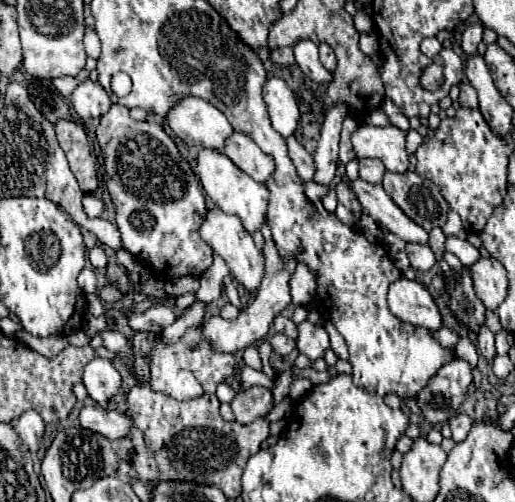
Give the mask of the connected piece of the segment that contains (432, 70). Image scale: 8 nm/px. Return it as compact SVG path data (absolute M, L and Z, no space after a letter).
M429 65L425 71L423 71L423 77L421 77L421 85L425 89L437 89L443 81L443 73L441 73L441 67L439 65Z

